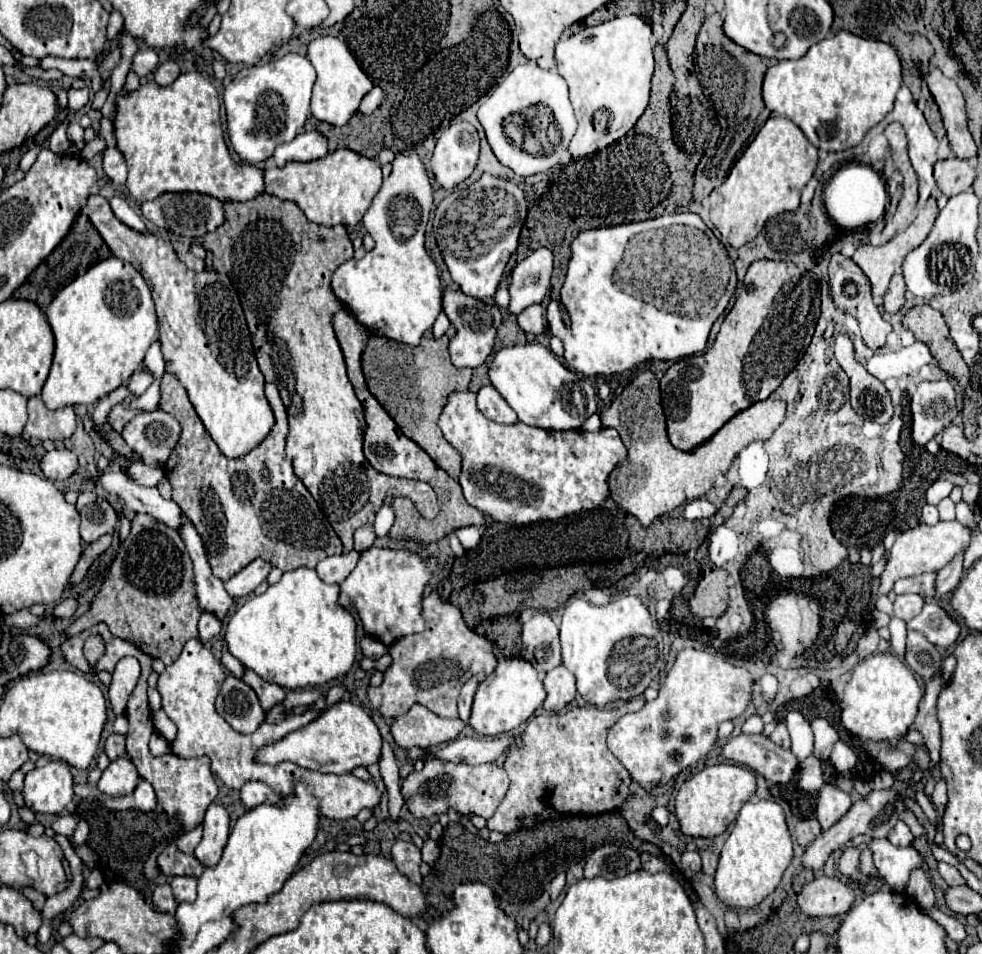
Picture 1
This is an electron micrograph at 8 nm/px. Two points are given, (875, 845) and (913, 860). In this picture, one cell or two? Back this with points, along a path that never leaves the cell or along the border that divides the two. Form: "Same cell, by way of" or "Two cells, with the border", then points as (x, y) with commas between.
Same cell, by way of (894, 853)

